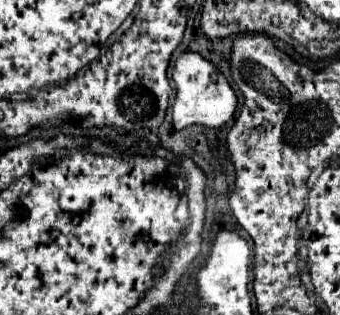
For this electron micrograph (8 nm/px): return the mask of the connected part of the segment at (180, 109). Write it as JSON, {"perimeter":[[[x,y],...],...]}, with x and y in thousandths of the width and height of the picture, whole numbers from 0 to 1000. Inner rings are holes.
{"perimeter":[[[541,162],[506,219],[506,251],[518,263],[518,314],[512,314],[506,365],[509,406],[535,413],[559,397],[594,403],[653,403],[694,352],[694,295],[665,257],[665,244],[588,168]]]}

